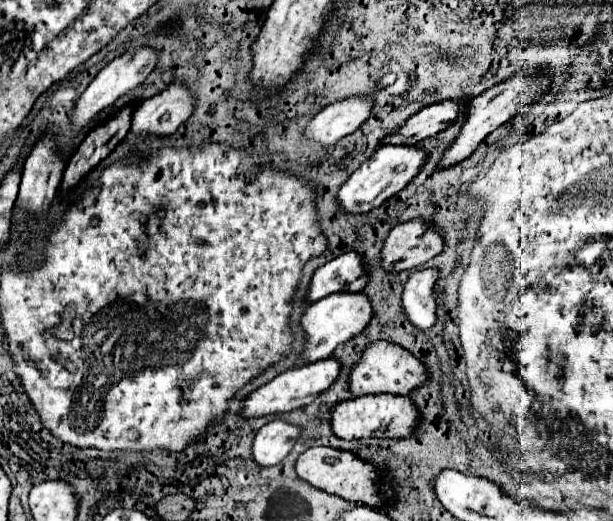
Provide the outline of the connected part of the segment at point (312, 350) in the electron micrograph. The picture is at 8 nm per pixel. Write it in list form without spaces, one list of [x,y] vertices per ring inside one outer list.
[[[338,292],[318,302],[312,302],[300,318],[300,328],[304,332],[304,350],[300,352],[300,360],[306,364],[330,358],[334,348],[348,342],[352,336],[360,334],[370,322],[370,318],[372,318],[372,306],[366,300],[366,296],[360,296],[360,292],[358,294]]]

